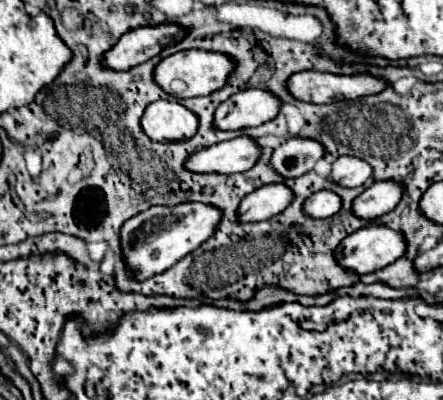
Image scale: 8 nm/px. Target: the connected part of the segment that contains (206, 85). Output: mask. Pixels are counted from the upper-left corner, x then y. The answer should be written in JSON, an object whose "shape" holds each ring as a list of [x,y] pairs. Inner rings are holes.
{"shape":[[[188,49],[178,51],[174,55],[168,55],[160,59],[158,67],[154,67],[154,83],[162,87],[168,95],[176,99],[184,97],[198,97],[198,95],[210,95],[224,87],[230,71],[234,69],[234,61],[228,55],[214,53],[214,51],[200,51],[200,49]]]}

